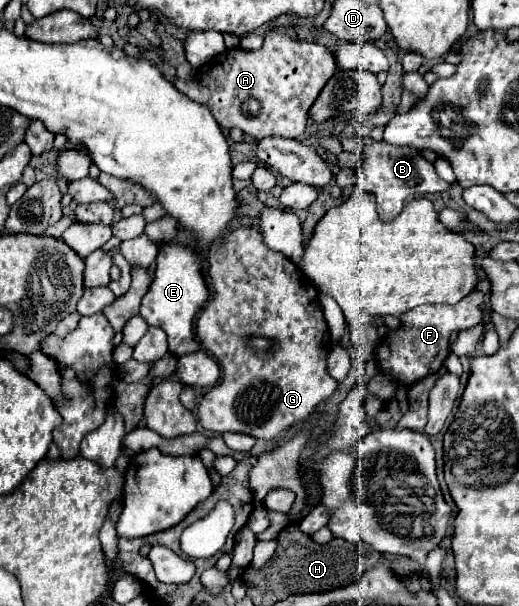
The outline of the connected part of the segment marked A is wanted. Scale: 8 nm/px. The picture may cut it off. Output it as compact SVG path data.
M266 32L262 48L258 48L254 52L248 52L242 48L224 50L222 54L218 54L216 58L212 58L210 62L200 66L196 70L194 78L190 78L190 80L176 78L174 86L182 94L186 94L202 104L208 104L216 122L226 130L240 128L244 134L250 134L256 140L262 140L268 136L298 138L306 128L310 106L318 98L324 84L332 78L334 70L336 70L336 60L326 46L322 46L318 42L300 42L300 40L294 40L280 32Z

